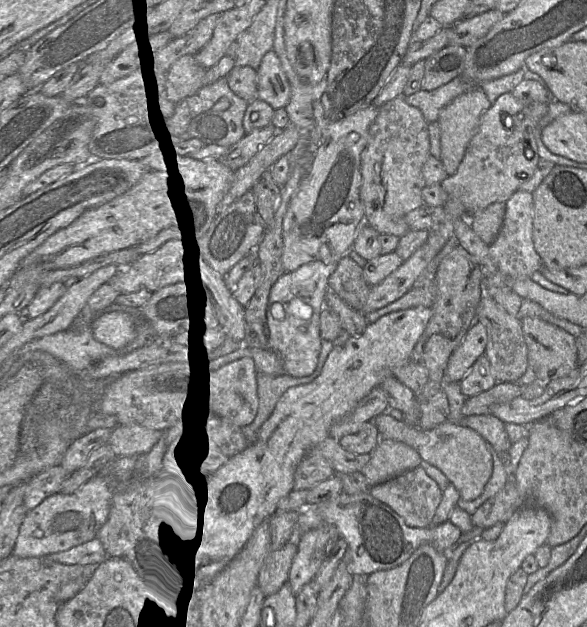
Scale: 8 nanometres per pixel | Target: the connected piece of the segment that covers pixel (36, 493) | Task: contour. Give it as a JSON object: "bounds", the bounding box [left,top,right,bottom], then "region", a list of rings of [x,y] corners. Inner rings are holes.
{"bounds":[24,465,69,512],"region":[[[60,465],[48,468],[25,482],[24,503],[27,512],[61,492],[61,486],[69,475]]]}

